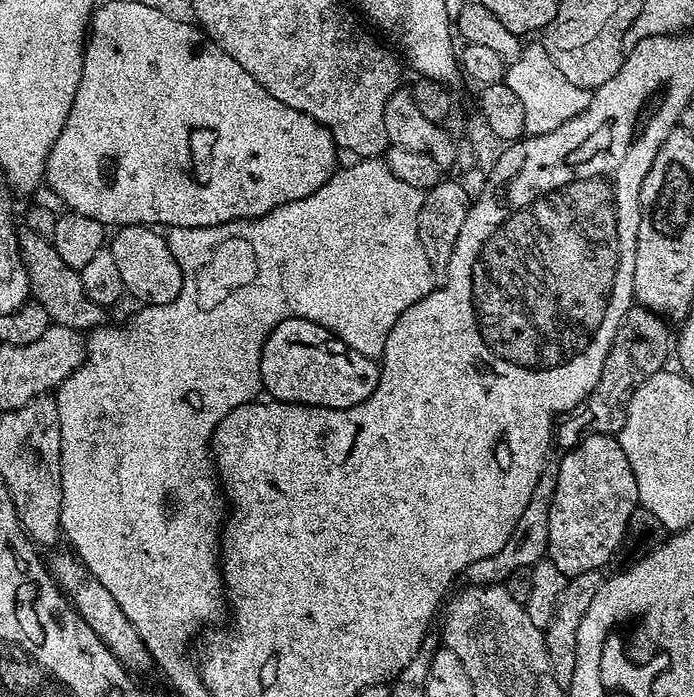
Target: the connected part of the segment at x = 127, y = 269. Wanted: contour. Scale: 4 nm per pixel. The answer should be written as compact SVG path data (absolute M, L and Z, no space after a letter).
M122 224L111 233L110 247L114 262L122 273L125 293L141 305L174 302L182 290L182 270L176 261L176 253L170 250L165 233L147 224Z

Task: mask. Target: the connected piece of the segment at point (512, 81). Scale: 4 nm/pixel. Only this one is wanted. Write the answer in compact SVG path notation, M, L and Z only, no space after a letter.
M536 42L523 49L520 57L507 65L503 83L514 90L522 98L522 110L526 110L525 133L530 136L541 136L558 126L565 124L570 118L582 114L590 102L592 92L578 86L554 66L550 54L546 54L543 43Z

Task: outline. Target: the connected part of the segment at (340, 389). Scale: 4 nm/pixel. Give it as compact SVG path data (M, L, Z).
M286 318L274 326L262 346L260 359L260 382L265 393L273 400L285 400L287 404L309 404L323 408L349 408L358 406L374 394L380 381L380 369L371 356L358 354L346 342L342 342L328 328L306 318Z

